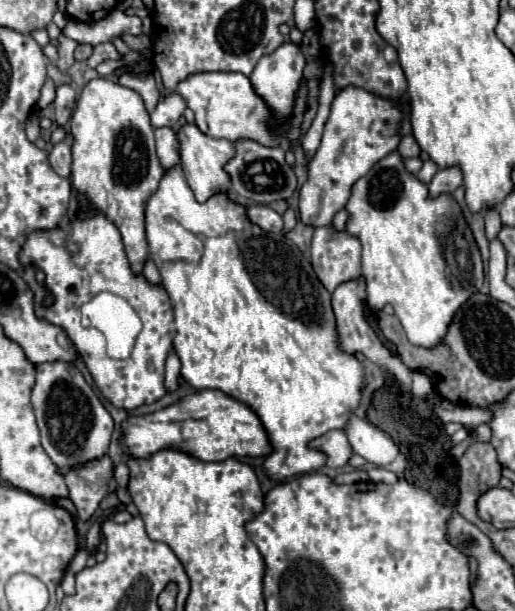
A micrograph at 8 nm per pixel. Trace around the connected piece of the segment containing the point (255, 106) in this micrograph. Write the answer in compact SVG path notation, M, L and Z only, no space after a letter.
M208 71L194 73L194 75L188 75L182 83L178 83L174 93L182 95L186 105L194 111L196 127L210 137L222 137L228 141L254 139L262 145L278 145L284 139L286 141L300 139L300 117L306 109L306 85L302 85L302 89L298 91L294 115L290 117L290 121L282 129L268 129L266 127L268 119L270 119L270 109L254 93L250 79L242 73L208 73Z

